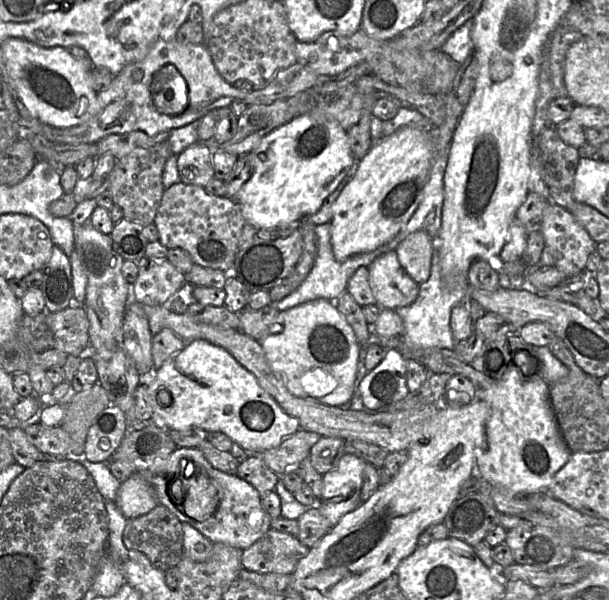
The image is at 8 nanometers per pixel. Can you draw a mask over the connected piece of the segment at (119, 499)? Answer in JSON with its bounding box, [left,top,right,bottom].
[114,471,159,519]

